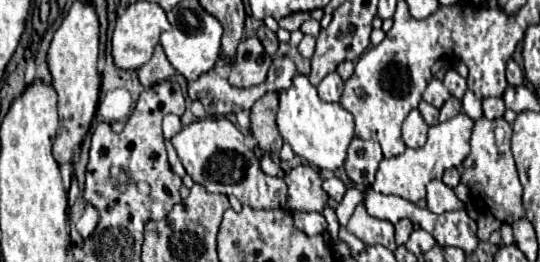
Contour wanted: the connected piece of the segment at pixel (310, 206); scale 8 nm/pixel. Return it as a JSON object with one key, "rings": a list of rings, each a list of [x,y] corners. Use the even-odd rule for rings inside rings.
{"rings":[[[298,164],[296,168],[284,172],[284,182],[288,184],[288,212],[320,212],[326,206],[328,194],[322,190],[322,180],[312,166]]]}

